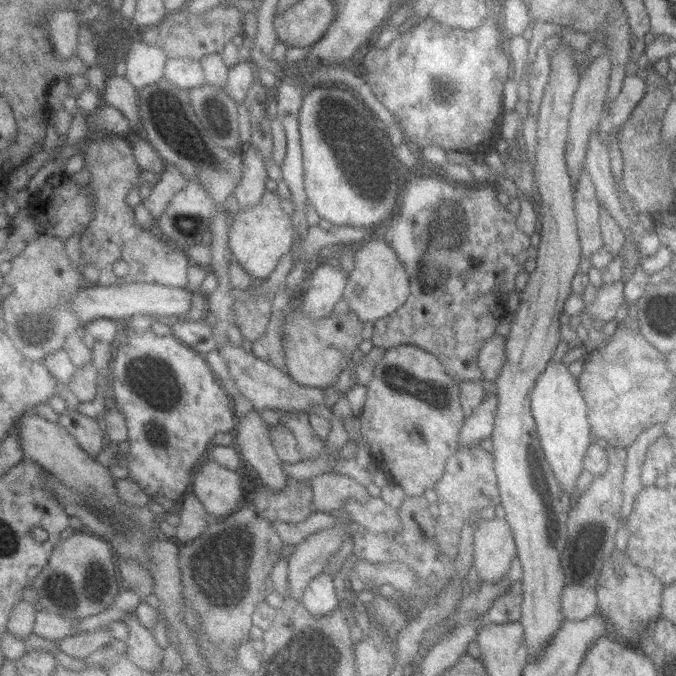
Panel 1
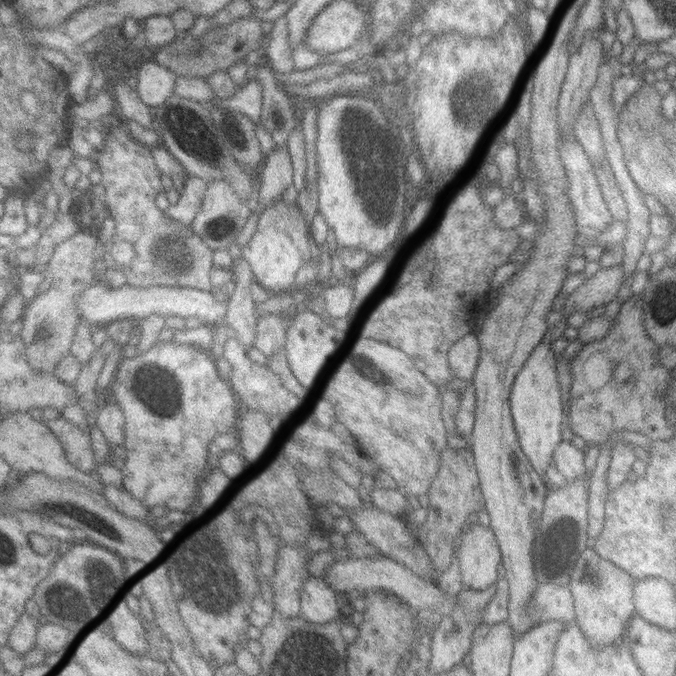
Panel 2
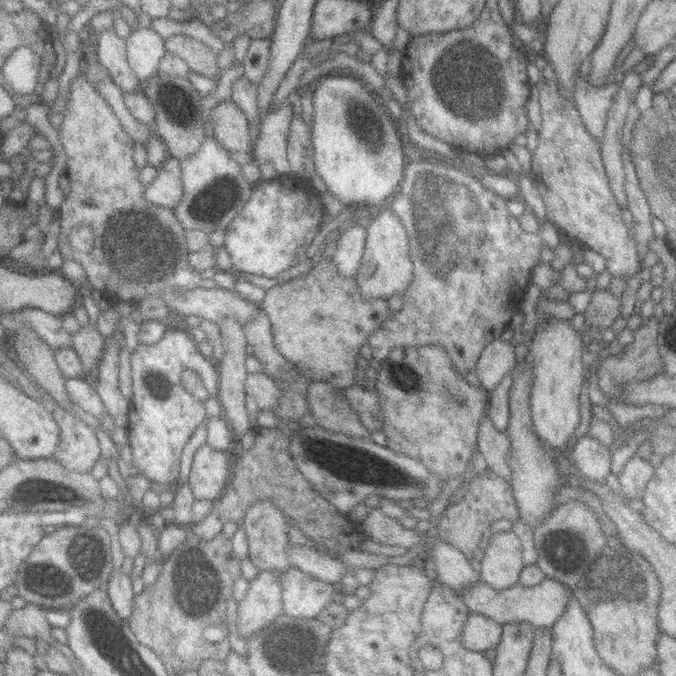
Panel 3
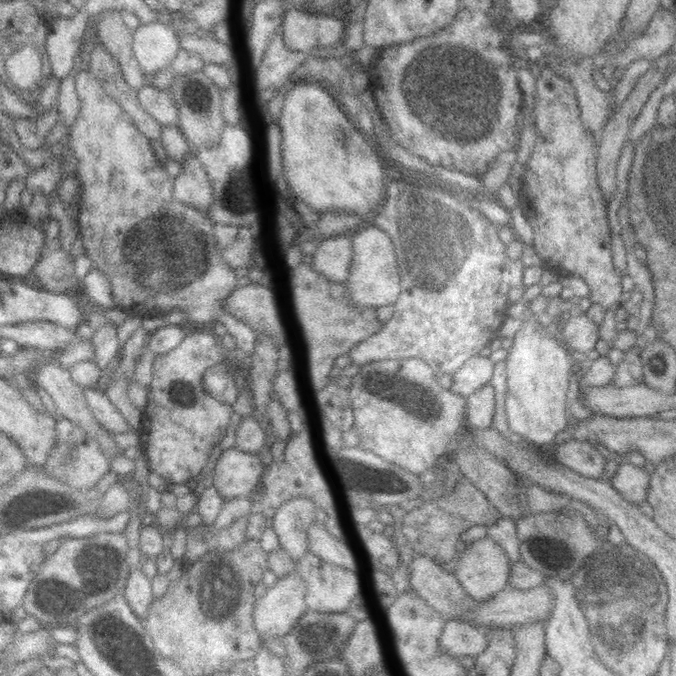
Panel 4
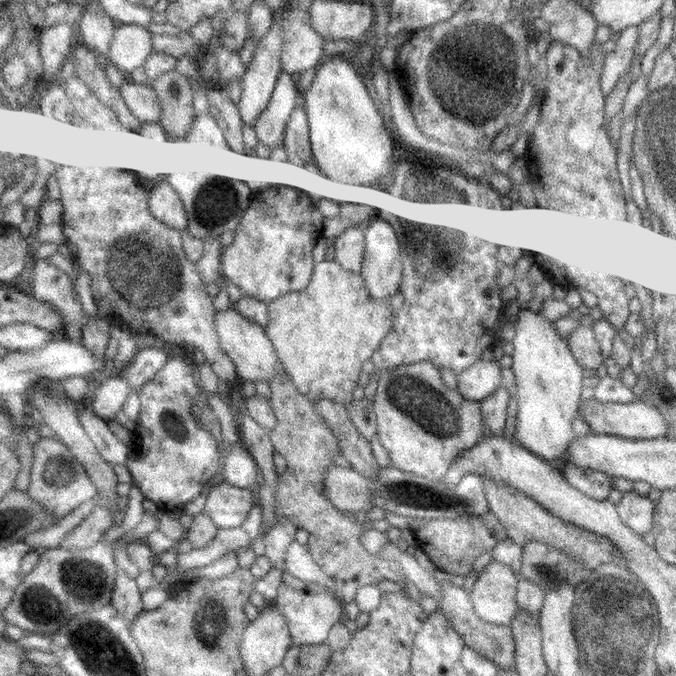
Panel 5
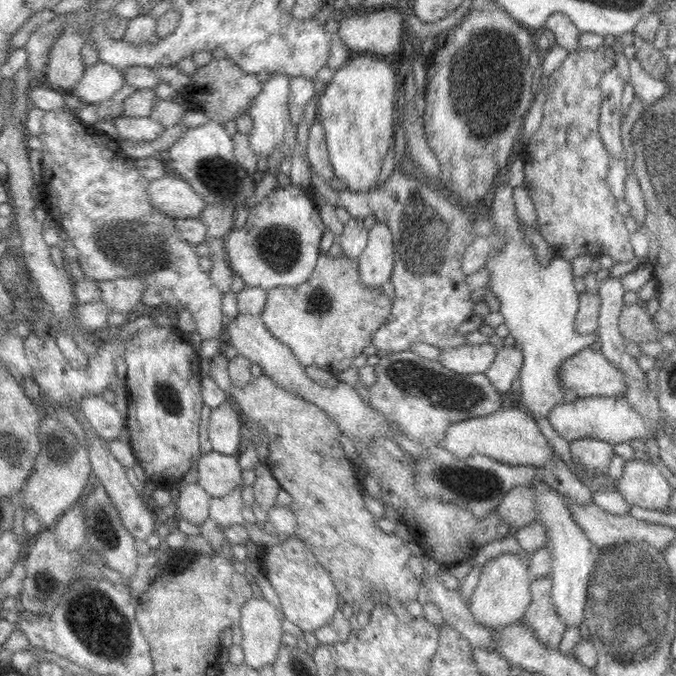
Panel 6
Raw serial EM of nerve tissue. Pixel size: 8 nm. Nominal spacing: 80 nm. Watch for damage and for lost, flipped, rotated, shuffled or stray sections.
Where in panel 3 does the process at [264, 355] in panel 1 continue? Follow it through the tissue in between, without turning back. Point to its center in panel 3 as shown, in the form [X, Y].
[435, 419]

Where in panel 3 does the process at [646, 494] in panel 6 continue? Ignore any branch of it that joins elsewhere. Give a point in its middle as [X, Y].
[632, 480]

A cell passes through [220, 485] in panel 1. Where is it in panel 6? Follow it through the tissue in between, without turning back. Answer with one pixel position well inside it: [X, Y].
[218, 474]

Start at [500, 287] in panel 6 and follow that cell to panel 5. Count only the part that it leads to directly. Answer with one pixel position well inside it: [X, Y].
[548, 380]

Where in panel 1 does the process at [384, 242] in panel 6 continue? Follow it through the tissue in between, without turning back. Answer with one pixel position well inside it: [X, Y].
[379, 285]

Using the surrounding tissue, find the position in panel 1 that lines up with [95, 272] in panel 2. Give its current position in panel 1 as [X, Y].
[67, 272]

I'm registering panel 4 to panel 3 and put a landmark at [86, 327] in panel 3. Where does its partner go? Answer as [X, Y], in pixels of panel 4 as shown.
[103, 337]

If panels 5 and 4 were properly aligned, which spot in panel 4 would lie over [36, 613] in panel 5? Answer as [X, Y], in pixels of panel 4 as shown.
[48, 603]

